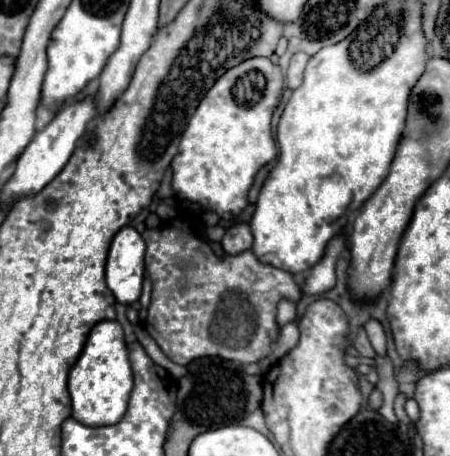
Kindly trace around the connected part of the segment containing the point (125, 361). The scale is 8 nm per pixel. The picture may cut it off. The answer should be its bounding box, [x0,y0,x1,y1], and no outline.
[67,321,133,427]

